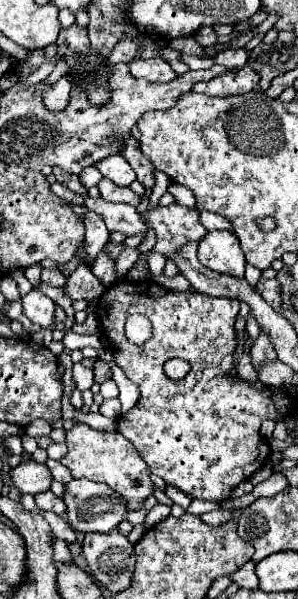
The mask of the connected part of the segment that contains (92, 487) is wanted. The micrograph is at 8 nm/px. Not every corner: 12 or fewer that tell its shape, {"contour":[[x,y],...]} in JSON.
{"contour":[[67,483],[67,523],[111,533],[127,505],[103,483]]}

